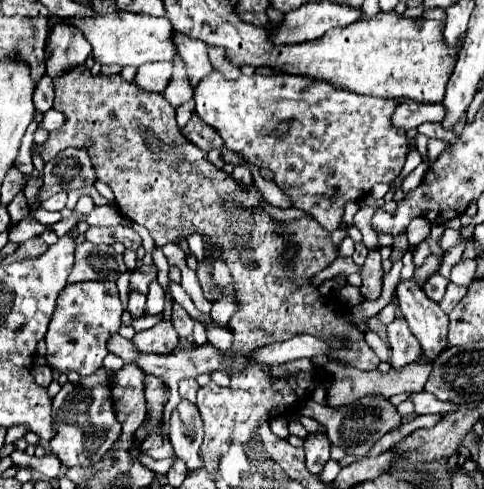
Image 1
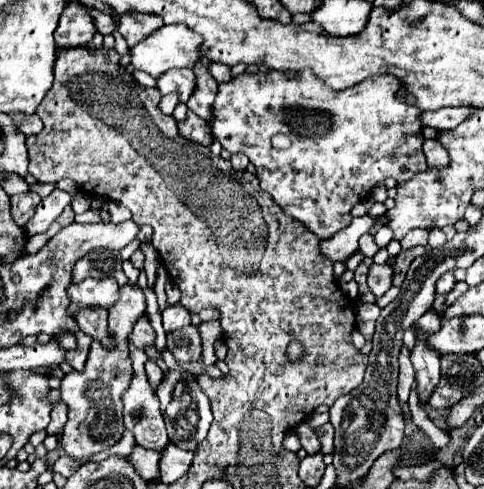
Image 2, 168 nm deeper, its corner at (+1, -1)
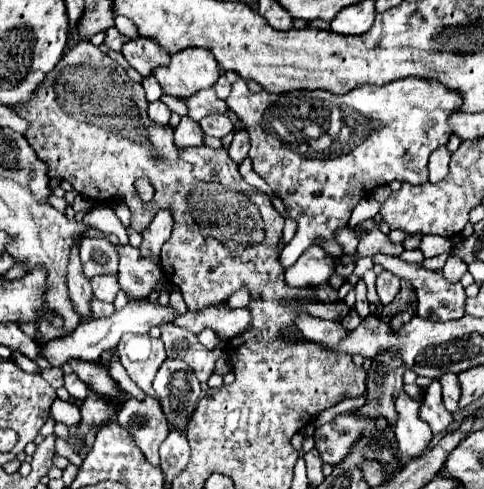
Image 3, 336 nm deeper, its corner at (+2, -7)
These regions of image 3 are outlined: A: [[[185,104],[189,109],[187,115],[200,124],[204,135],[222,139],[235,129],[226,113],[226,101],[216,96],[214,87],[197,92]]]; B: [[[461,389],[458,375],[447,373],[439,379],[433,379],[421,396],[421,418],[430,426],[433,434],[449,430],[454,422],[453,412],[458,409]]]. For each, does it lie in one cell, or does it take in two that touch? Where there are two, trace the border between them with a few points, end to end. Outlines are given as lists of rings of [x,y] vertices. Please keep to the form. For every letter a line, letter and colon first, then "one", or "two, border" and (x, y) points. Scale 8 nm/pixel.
A: two, border (226, 115), (207, 115), (199, 123)
B: two, border (439, 379), (442, 403), (451, 413)

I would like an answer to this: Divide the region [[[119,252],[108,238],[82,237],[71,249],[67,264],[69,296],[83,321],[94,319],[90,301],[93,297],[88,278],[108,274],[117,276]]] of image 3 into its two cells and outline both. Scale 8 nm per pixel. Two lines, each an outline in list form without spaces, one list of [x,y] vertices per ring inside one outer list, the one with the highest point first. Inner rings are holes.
[[[82,237],[79,253],[83,273],[88,278],[103,274],[117,276],[119,252],[108,238]]]
[[[74,245],[71,249],[67,264],[67,286],[69,296],[77,311],[81,313],[83,321],[94,319],[90,309],[90,301],[93,297],[91,282],[83,273],[79,245]]]

